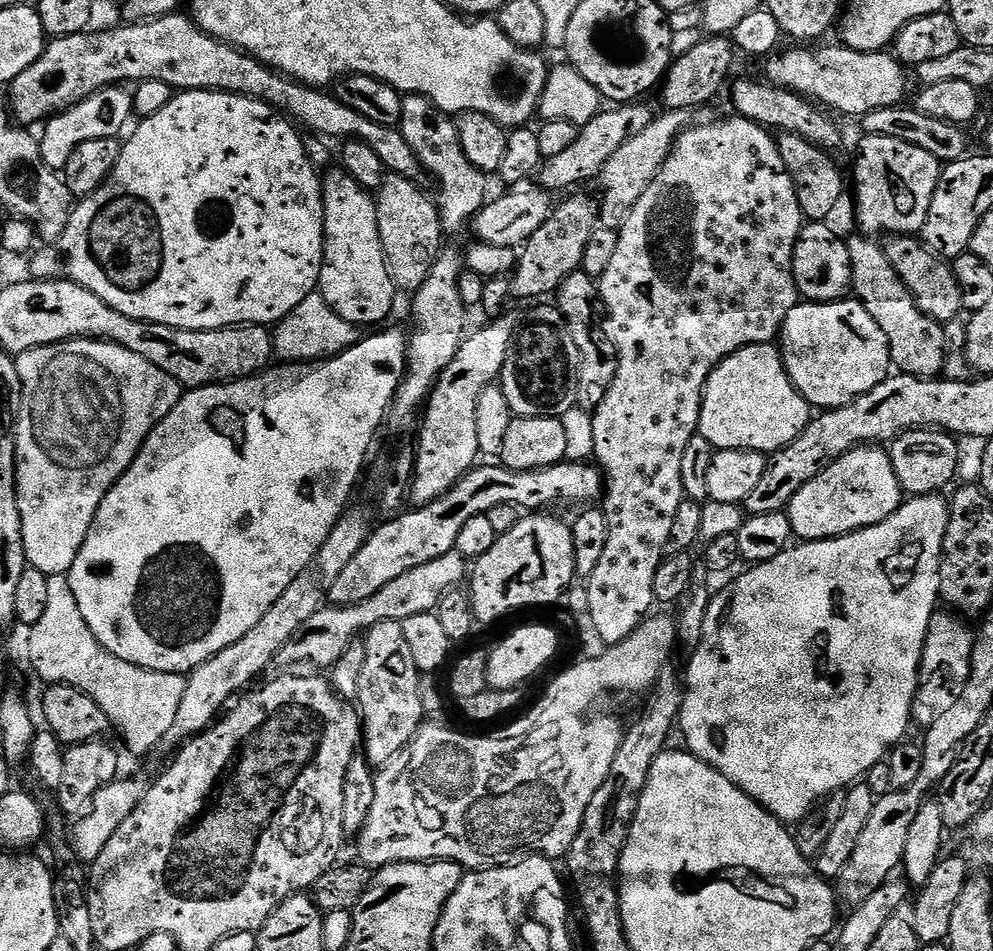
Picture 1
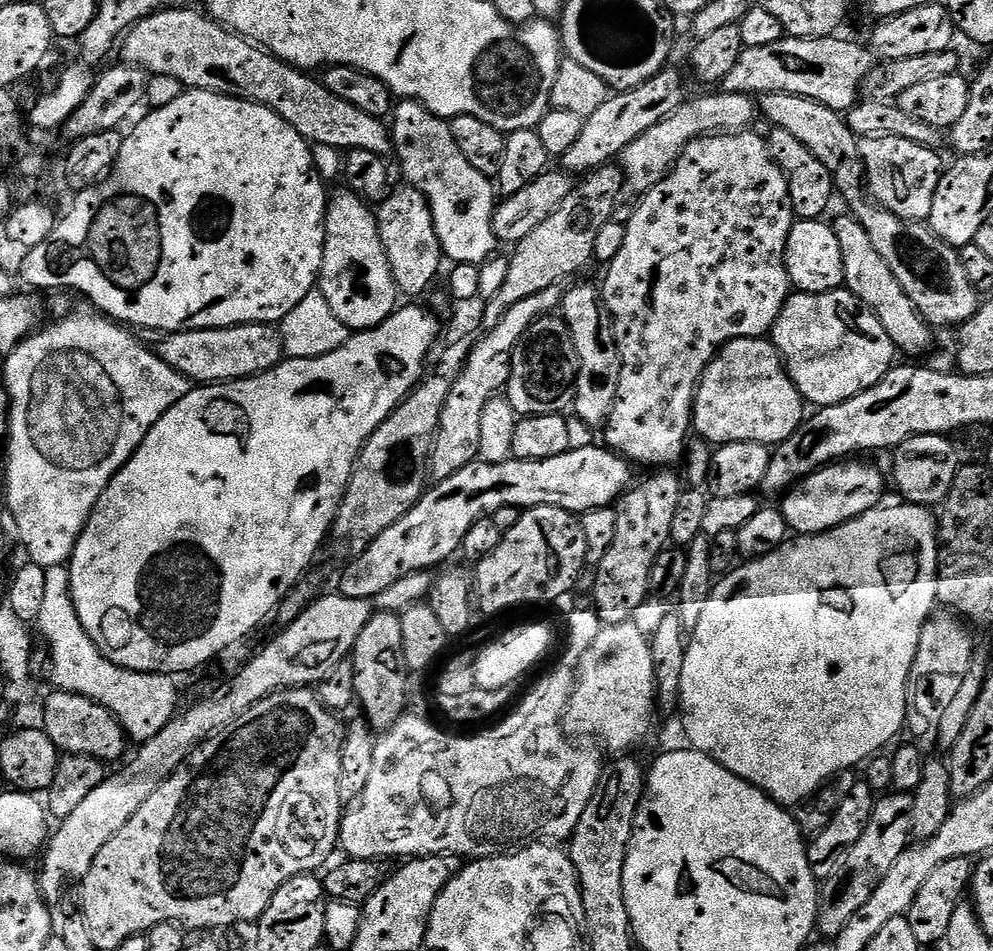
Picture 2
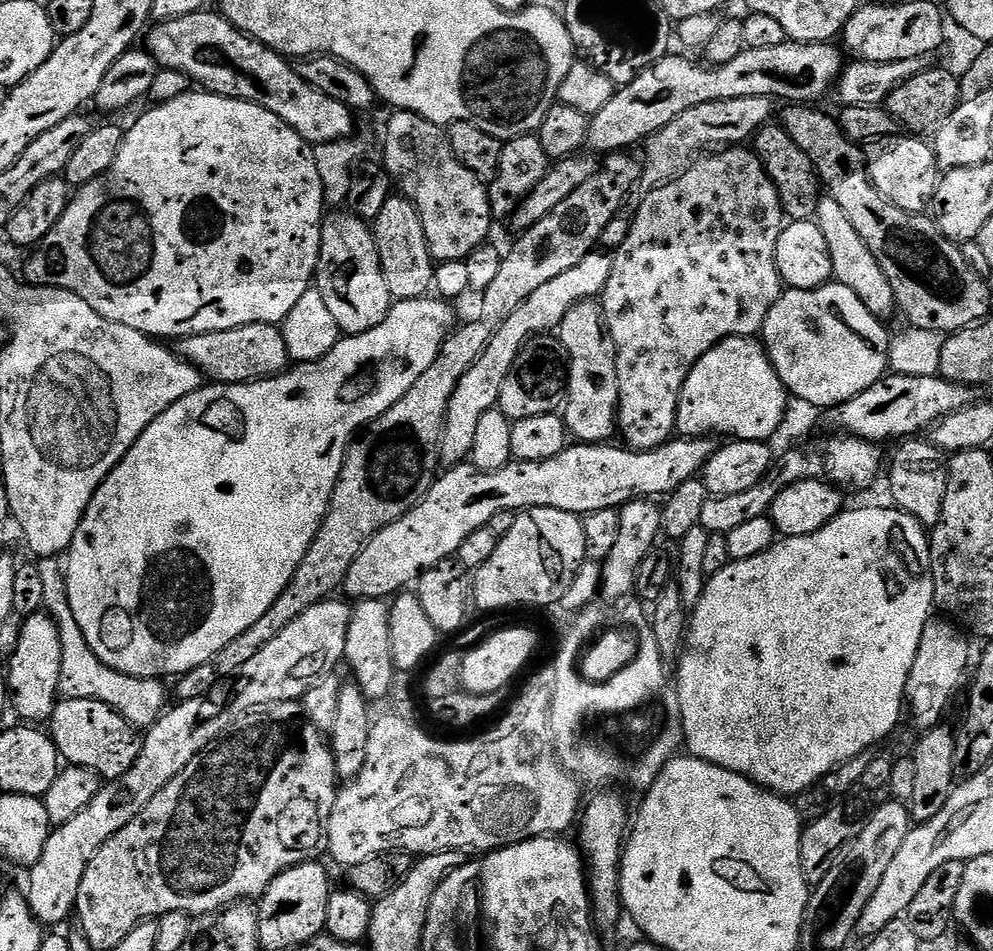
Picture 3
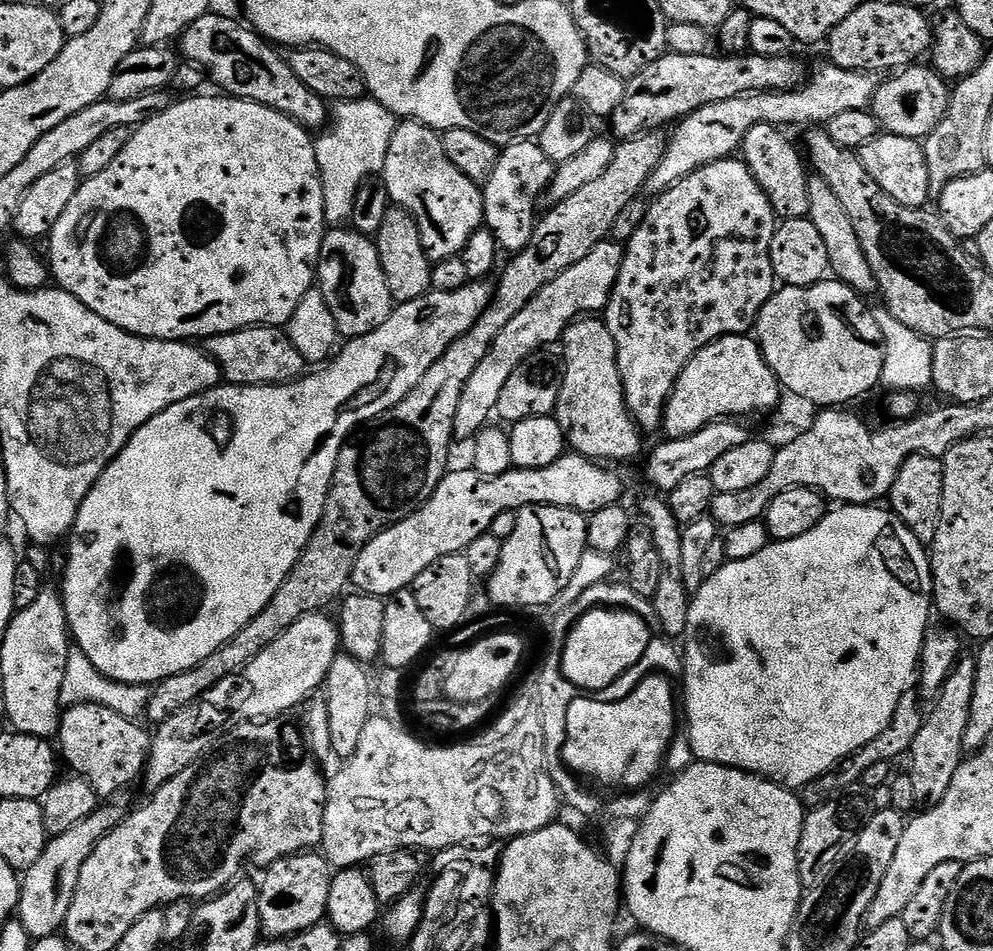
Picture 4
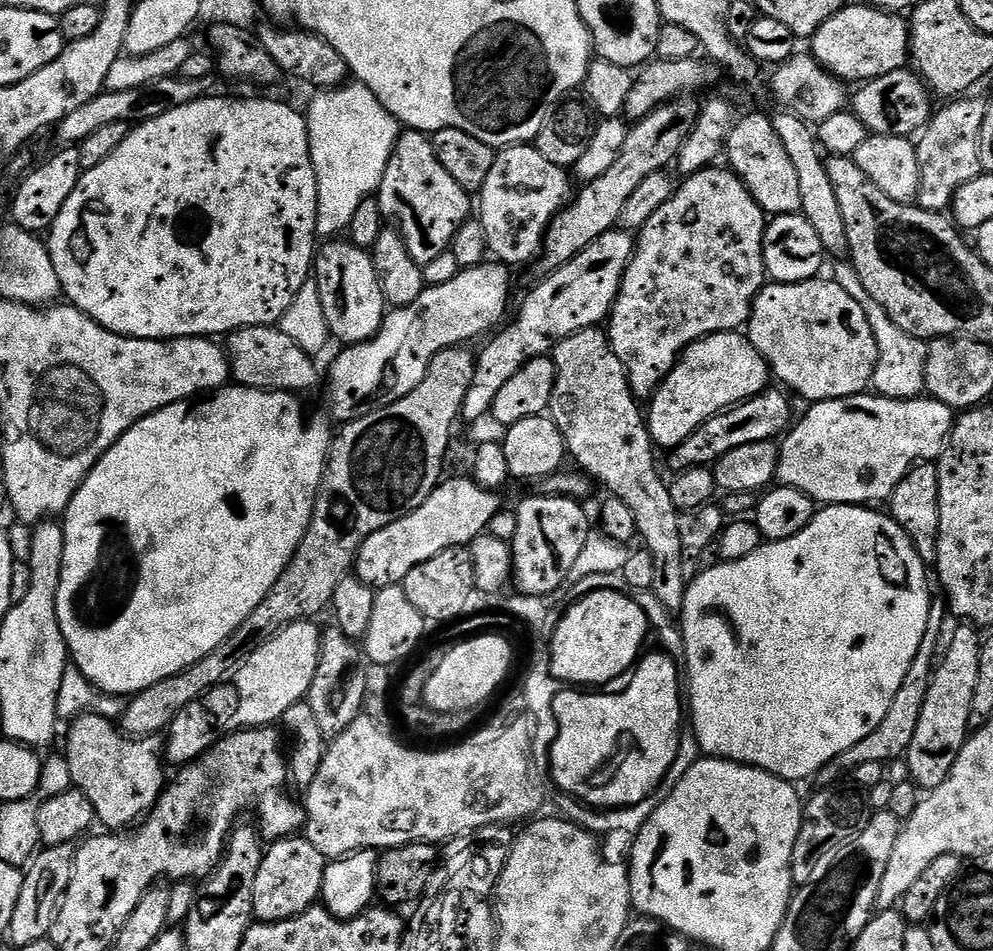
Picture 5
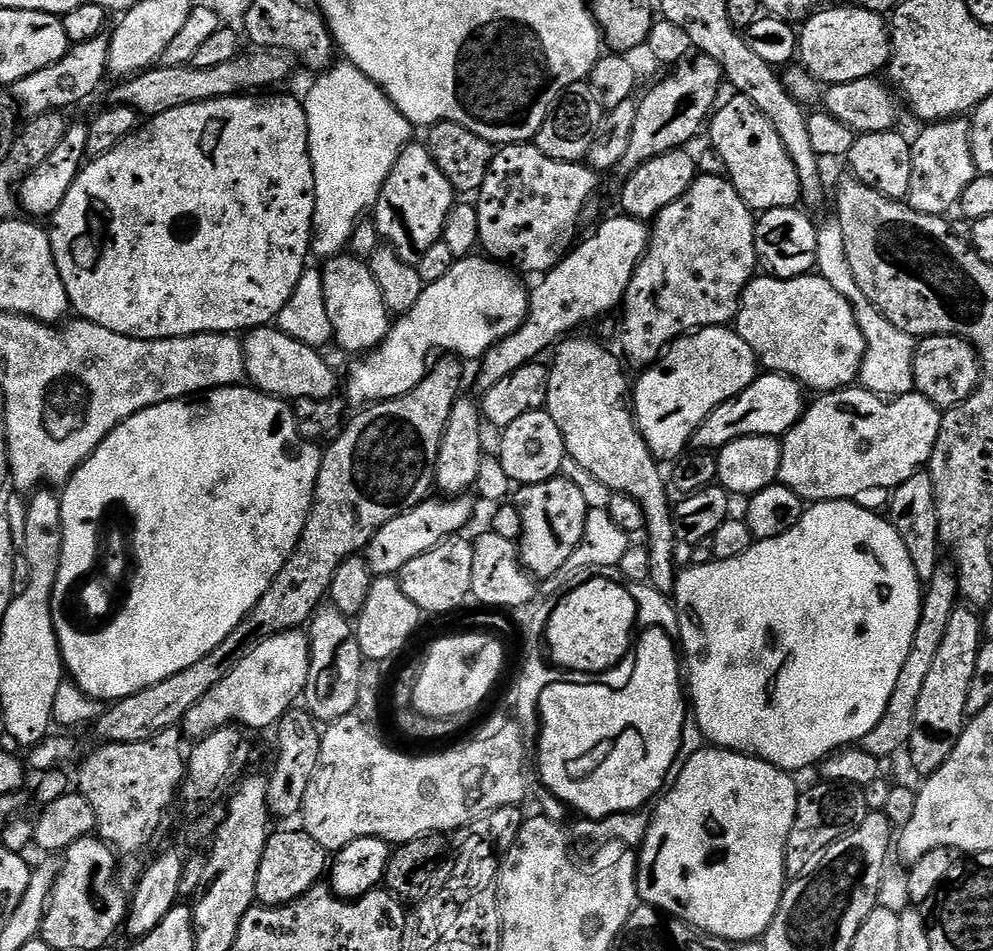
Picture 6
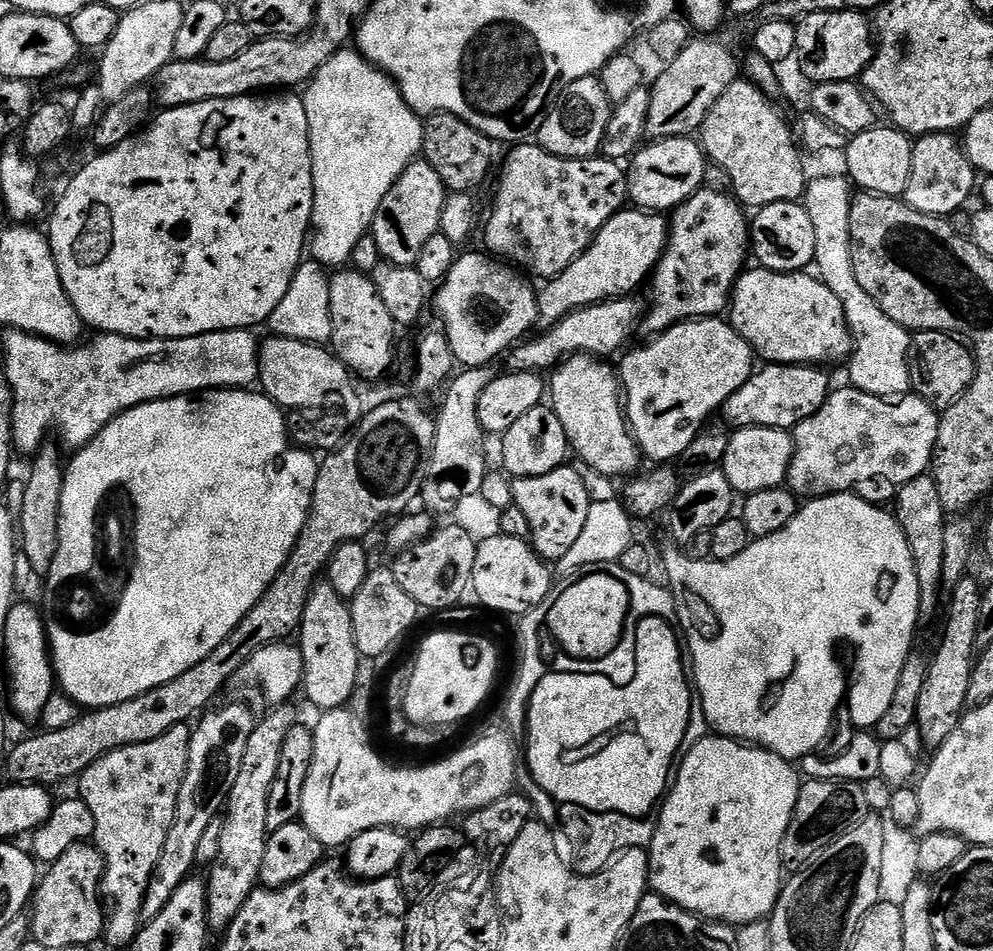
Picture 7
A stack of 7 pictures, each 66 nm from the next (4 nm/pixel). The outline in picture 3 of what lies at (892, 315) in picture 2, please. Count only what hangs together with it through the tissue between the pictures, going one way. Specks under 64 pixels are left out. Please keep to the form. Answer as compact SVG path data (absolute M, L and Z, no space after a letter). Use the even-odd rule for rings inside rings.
M825 195L821 199L814 219L830 246L832 274L835 283L854 290L854 294L858 294L858 298L862 298L862 302L866 306L866 310L870 310L870 314L888 318L892 311L895 313L898 307L894 290L890 286L878 258L874 258L874 254L870 254L862 234L858 234L858 230L851 225L851 218L843 212L842 206L838 206L838 202L833 196Z

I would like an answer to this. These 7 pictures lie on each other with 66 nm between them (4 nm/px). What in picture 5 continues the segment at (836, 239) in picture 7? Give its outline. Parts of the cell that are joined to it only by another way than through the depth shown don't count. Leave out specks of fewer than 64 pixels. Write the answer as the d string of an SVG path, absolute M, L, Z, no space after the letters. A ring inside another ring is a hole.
M844 261L840 263L832 273L836 284L844 290L866 313L867 321L874 332L875 341L878 342L878 362L875 364L875 374L872 376L873 389L881 396L888 396L892 400L908 400L919 397L925 391L925 366L926 354L928 353L927 341L920 340L914 335L906 334L893 321L886 310L874 301L862 286L861 279L851 263Z

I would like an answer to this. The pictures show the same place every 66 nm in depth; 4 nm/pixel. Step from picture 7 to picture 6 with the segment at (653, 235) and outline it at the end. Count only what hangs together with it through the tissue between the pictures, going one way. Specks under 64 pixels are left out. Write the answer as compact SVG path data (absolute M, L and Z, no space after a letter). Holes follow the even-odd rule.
M615 215L602 221L593 236L581 239L556 267L543 273L544 281L531 289L524 324L498 341L479 361L476 384L481 393L488 392L490 386L502 382L502 378L514 374L524 364L533 363L547 348L555 349L587 320L596 320L623 305L630 278L648 249L650 228L645 221L632 216Z

